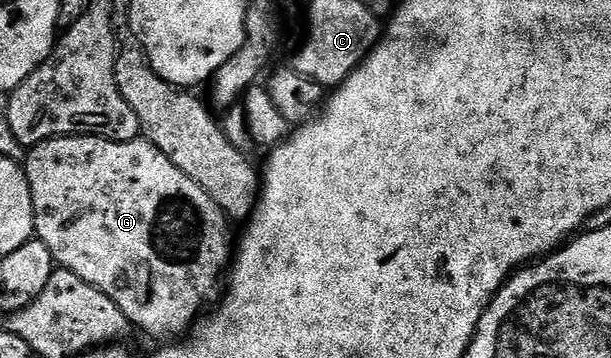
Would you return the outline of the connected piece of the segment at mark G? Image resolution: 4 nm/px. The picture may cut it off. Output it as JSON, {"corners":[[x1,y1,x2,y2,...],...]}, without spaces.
{"corners":[[69,134,67,136,57,136,31,147,31,149,27,151,22,165,24,168,24,175,28,177,28,183,30,184,30,196,32,197,32,207,34,208,34,224,36,225,34,234,40,243,42,243,42,245,50,252,53,263,61,270,74,272,74,276,78,276,82,280,86,280,86,284,98,288,98,292,106,292,106,296,110,296,110,300,114,300,114,304,118,304,118,308,122,308,125,319,127,319,135,329,137,326,142,333,149,334,152,338,164,338,160,340,176,340,181,336,187,335,197,319,205,313,206,307,204,307,204,305,206,305,212,297,214,297,213,299,217,297,216,281,218,281,219,278,221,281,221,279,225,277,226,267,230,262,230,242,228,246,228,225,230,225,230,222,226,215,220,211,218,204,214,204,210,200,210,196,206,196,206,192,202,192,202,188,198,188,198,184,194,184,194,180,190,180,190,176,186,176,186,172,182,172,182,168,174,168,174,164,170,164,170,160,166,160,166,156,162,156,162,152,158,152,158,148,154,148,154,144,150,144,143,136,130,140,129,142,111,142,105,138,95,138,93,134]]}

